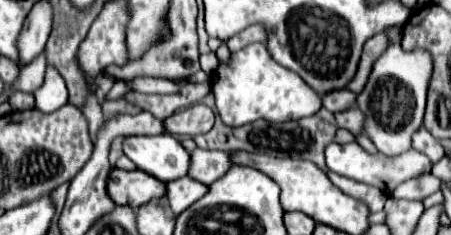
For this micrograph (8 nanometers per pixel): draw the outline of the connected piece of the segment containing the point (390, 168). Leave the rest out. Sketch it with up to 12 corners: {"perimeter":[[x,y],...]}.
{"perimeter":[[330,143],[326,163],[342,177],[394,191],[430,173],[416,149],[400,157]]}

